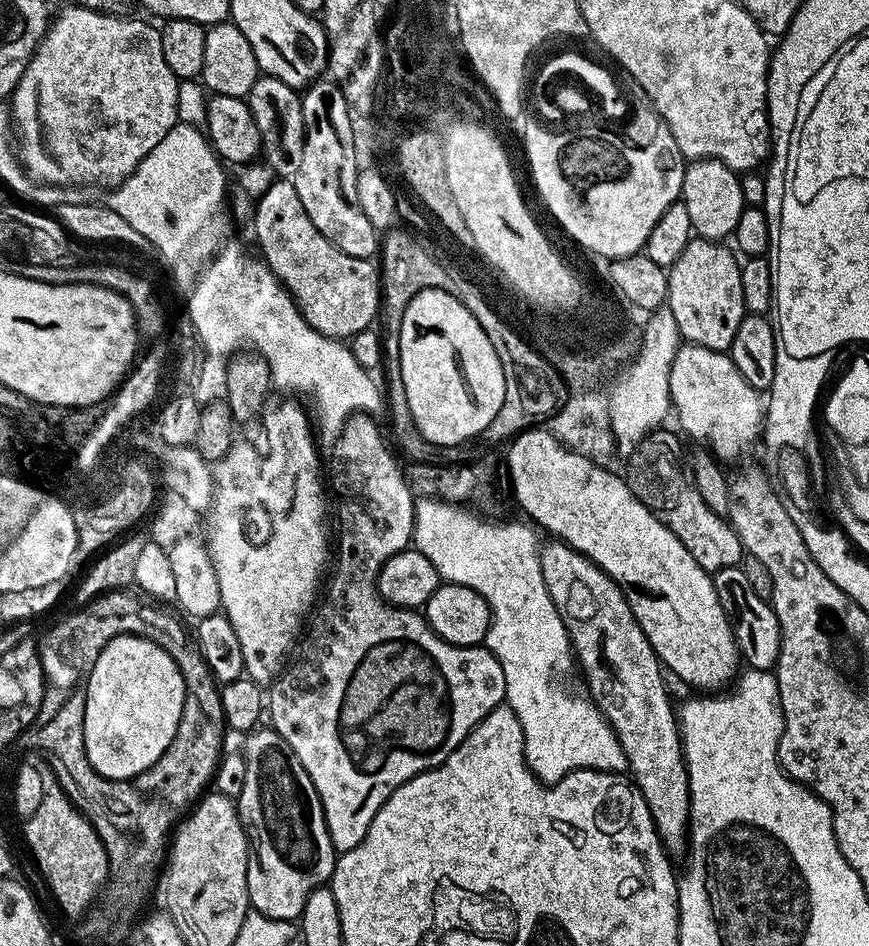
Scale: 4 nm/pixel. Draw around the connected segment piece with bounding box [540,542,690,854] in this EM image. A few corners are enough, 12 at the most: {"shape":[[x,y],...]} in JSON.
{"shape":[[563,542],[546,590],[660,841],[690,794],[665,669],[624,589]]}

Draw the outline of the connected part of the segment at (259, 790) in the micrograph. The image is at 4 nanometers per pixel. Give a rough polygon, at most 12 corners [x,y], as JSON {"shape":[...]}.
{"shape":[[271,726],[243,740],[248,902],[296,922],[338,853]]}

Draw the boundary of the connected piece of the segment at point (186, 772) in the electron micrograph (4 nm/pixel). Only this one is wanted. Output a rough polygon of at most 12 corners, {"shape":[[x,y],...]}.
{"shape":[[185,695],[178,730],[135,786],[195,803],[218,762],[217,725]]}

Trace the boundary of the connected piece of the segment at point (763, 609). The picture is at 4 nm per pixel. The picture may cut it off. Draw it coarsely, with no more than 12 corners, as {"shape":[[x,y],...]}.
{"shape":[[743,567],[712,576],[743,659],[775,669],[780,623]]}

